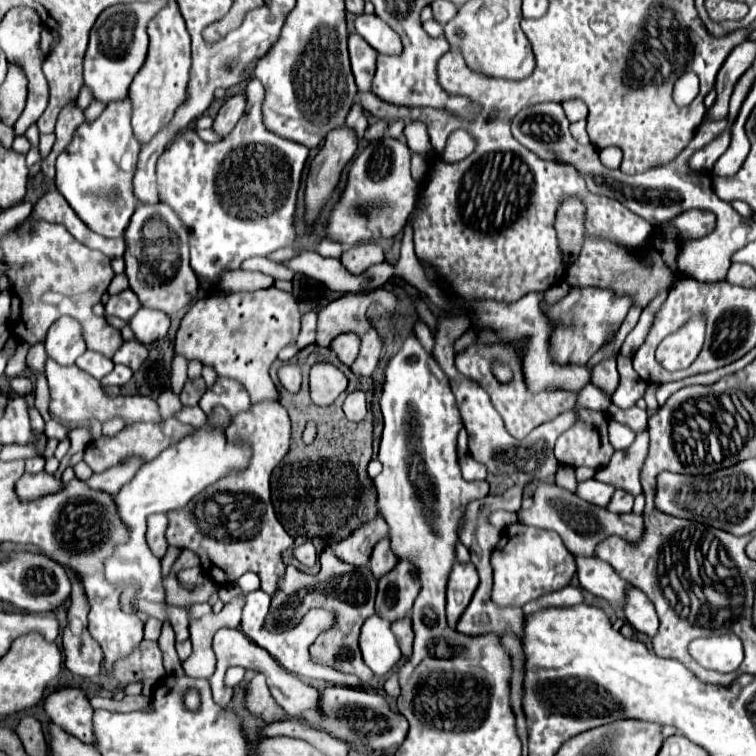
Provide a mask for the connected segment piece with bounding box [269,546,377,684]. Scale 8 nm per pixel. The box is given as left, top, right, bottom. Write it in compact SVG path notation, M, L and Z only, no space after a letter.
M327 546L321 552L321 570L315 576L307 576L299 572L295 566L287 566L285 574L277 586L277 592L271 600L269 608L269 630L281 632L295 628L301 622L301 616L305 616L311 608L325 608L331 610L335 616L335 622L329 630L321 632L317 640L311 644L311 654L323 662L333 666L335 670L357 674L363 684L367 684L373 678L373 672L369 666L365 666L359 650L359 630L367 616L375 612L375 594L377 594L377 580L371 574L369 566L353 566L343 560L339 560L331 546Z

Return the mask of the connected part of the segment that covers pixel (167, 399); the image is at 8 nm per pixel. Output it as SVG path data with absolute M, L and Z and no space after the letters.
M165 390L165 392L157 398L157 402L159 402L159 408L161 408L163 418L175 418L175 414L181 412L181 408L183 408L183 404L179 402L179 398L177 398L171 390Z

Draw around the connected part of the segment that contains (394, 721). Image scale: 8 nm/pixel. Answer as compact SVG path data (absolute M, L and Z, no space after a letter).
M345 686L323 688L319 710L303 712L301 720L313 728L329 732L331 736L335 736L343 742L349 742L353 746L355 744L371 746L373 750L379 750L379 752L401 746L403 738L407 736L407 730L409 730L405 716L399 712L393 712L381 694L373 694L373 692L357 690L357 688L345 688Z

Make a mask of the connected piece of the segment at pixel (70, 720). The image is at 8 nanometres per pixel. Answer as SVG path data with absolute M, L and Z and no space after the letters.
M67 688L61 692L53 692L45 700L45 712L67 734L79 738L85 744L95 744L93 708L81 690Z

